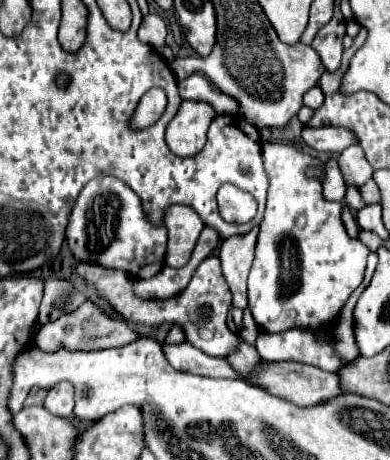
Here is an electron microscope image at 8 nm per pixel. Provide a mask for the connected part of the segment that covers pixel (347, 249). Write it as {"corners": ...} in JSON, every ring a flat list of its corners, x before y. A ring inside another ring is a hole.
{"corners":[[274,142,262,144,262,159,270,185,256,243,256,259,248,277,248,309,266,333,280,333,294,327,330,329,350,293,362,283,370,251,346,233,341,217,344,204,326,201,322,197,322,183,306,177,310,165,322,165,318,159,304,155,292,145,274,145],[298,250,301,277,300,283,294,283]]}

